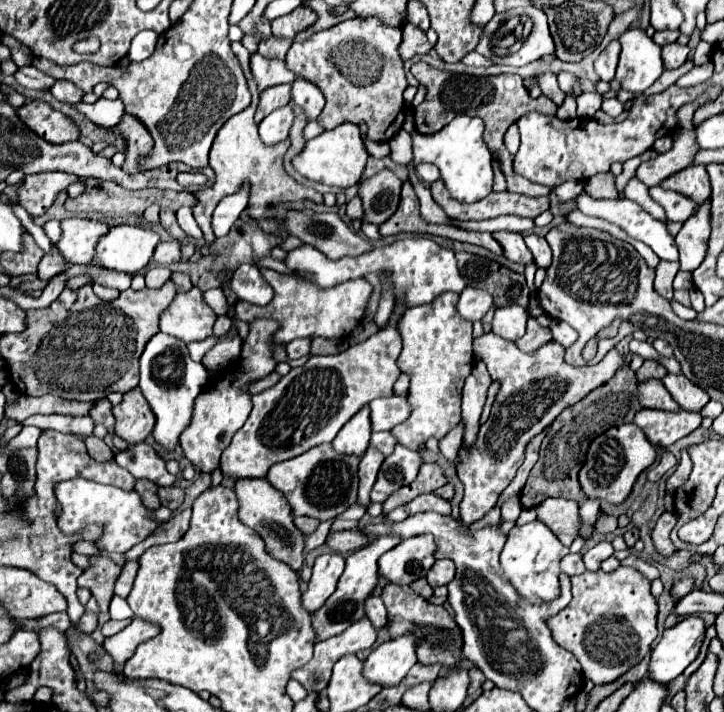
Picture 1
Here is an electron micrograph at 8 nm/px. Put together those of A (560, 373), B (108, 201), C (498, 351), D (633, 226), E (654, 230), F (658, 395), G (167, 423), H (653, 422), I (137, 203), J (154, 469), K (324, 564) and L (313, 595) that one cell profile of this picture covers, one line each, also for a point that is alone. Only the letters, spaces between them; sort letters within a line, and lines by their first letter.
A C
B I
D E
F
G
H
J
K L

